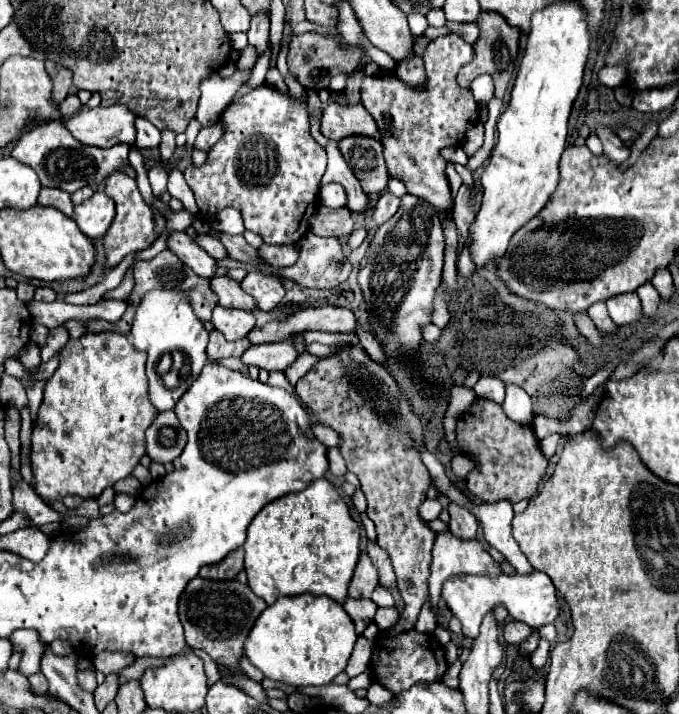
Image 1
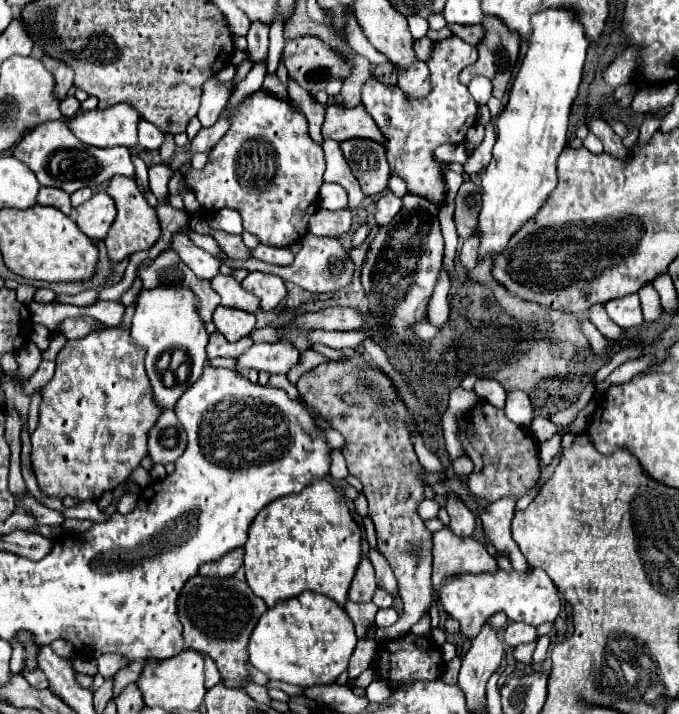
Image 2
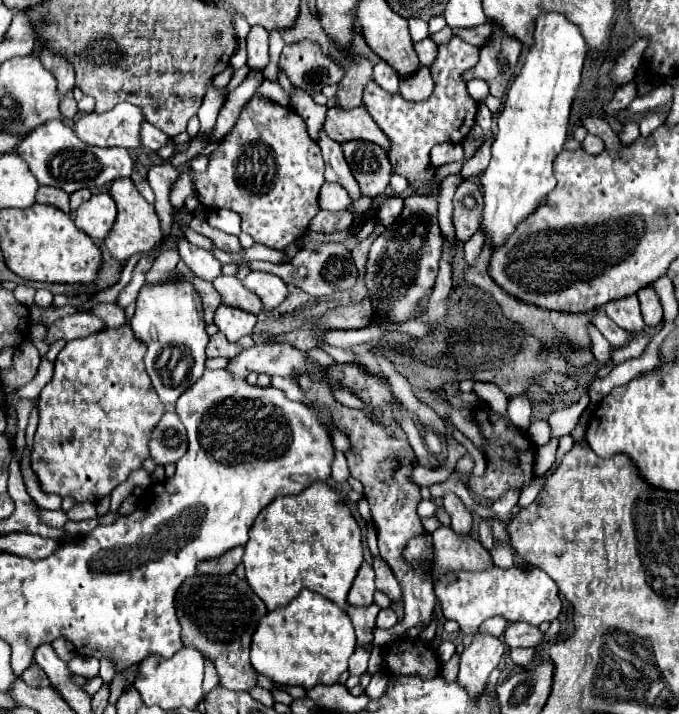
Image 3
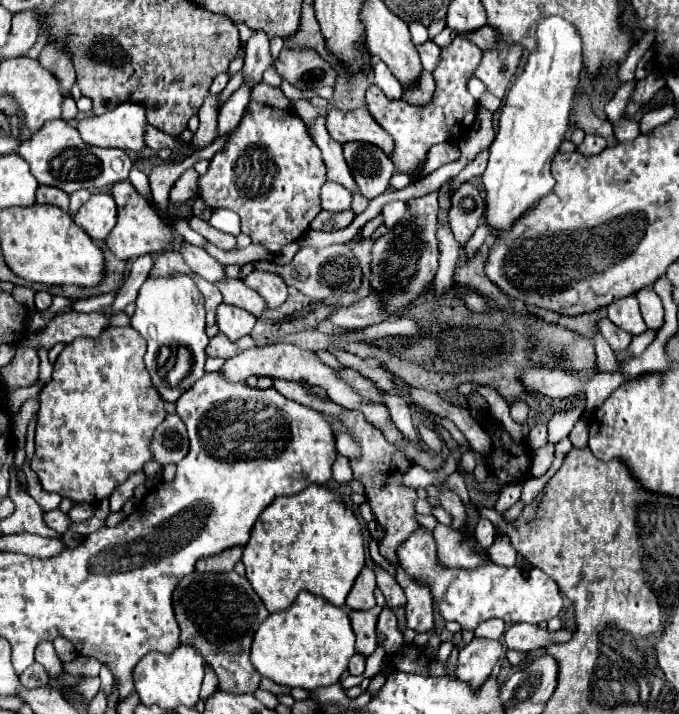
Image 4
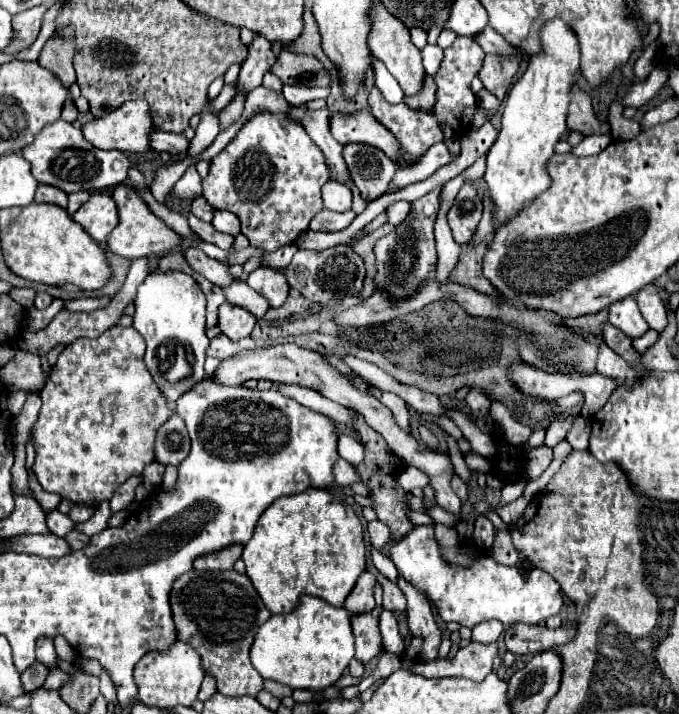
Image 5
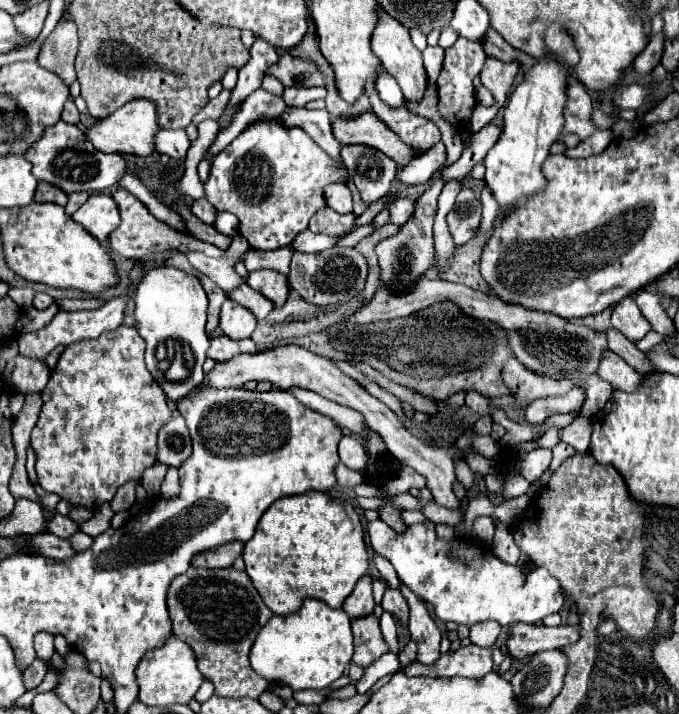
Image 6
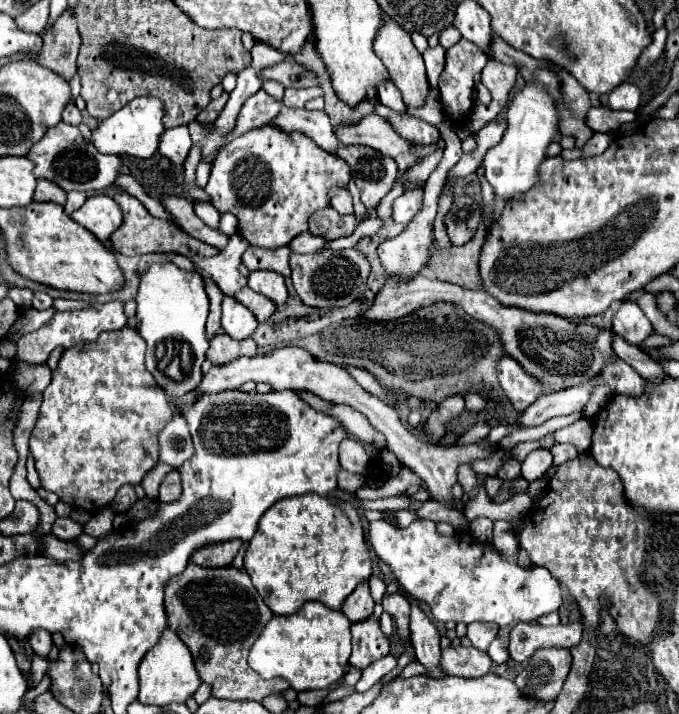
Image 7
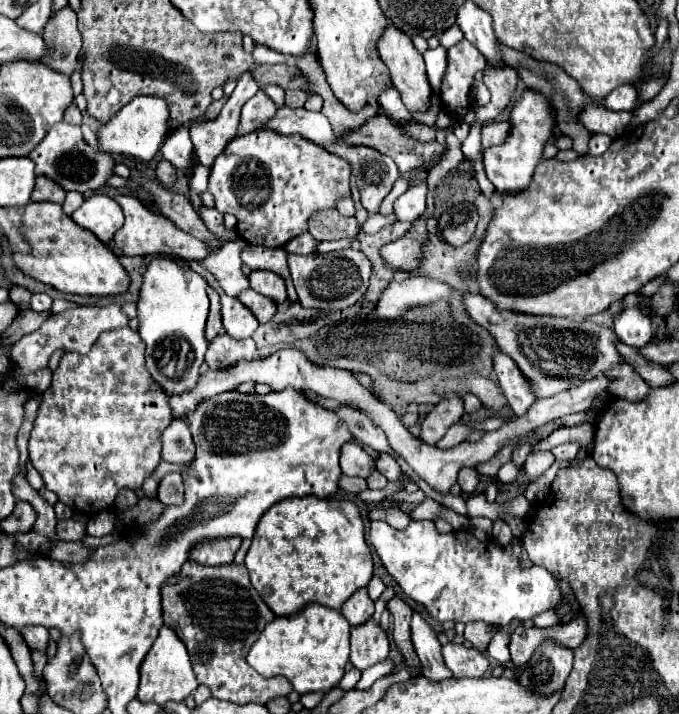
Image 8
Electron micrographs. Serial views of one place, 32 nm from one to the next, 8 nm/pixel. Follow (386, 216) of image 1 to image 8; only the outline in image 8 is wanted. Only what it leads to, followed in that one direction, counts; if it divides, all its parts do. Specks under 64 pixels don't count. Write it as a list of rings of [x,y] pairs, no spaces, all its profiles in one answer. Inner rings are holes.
[[[426,180],[412,184],[394,202],[394,212],[396,212],[398,220],[412,222],[412,220],[416,220],[416,216],[422,216],[424,208],[426,208],[426,196],[428,196],[428,182]]]

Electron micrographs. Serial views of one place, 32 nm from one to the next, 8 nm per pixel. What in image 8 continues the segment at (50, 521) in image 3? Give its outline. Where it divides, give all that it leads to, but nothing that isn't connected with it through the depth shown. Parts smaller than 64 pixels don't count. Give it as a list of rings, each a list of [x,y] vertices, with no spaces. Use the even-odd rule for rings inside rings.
[[[60,520],[56,526],[58,538],[64,542],[72,542],[72,540],[82,540],[86,536],[86,522],[80,520]]]

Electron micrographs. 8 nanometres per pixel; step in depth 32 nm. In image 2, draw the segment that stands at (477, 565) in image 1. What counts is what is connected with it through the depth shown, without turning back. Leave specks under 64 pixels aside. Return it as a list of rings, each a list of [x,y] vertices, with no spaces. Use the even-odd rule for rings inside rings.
[[[448,526],[432,534],[432,590],[434,602],[430,608],[432,630],[439,626],[440,615],[438,612],[437,589],[444,576],[460,574],[460,572],[496,572],[498,564],[496,560],[486,552],[484,544],[474,540],[474,538],[460,538],[456,536]]]

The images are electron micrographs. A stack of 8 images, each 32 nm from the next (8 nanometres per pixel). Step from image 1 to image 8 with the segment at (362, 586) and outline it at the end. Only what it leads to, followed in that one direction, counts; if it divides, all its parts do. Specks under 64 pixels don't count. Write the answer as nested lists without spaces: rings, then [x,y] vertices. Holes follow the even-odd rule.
[[[362,588],[362,590],[354,592],[352,600],[348,600],[342,606],[342,614],[350,622],[350,626],[360,626],[360,624],[368,622],[374,614],[374,602],[368,598],[368,590]]]

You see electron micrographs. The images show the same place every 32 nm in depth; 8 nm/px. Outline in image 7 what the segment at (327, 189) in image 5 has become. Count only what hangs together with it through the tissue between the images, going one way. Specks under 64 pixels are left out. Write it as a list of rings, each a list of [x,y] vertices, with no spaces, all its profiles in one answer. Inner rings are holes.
[[[334,190],[332,192],[332,208],[338,210],[340,214],[352,214],[354,208],[352,208],[352,196],[348,190]]]

